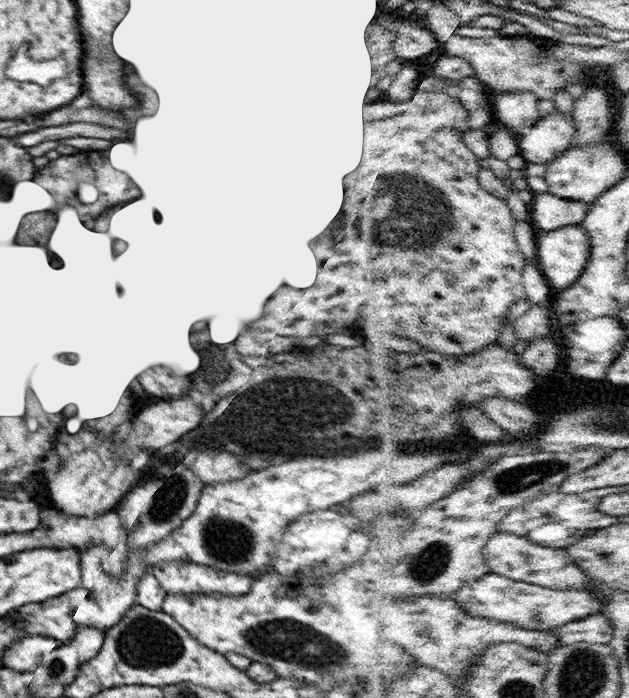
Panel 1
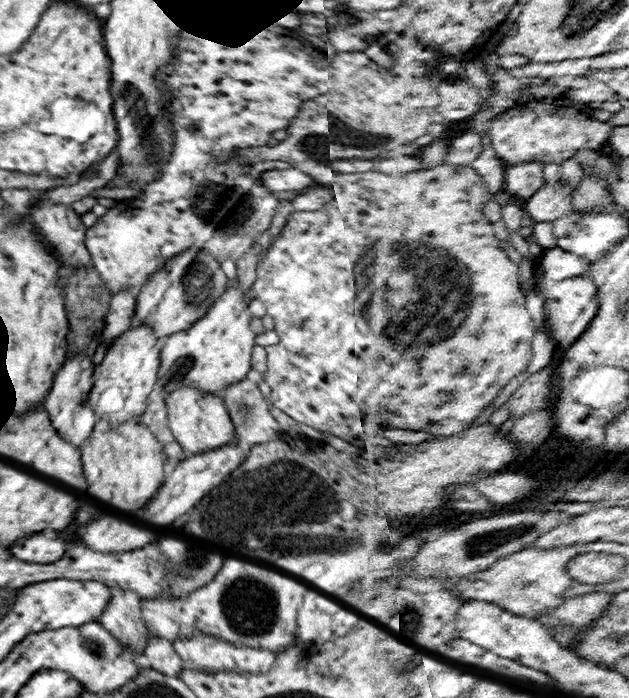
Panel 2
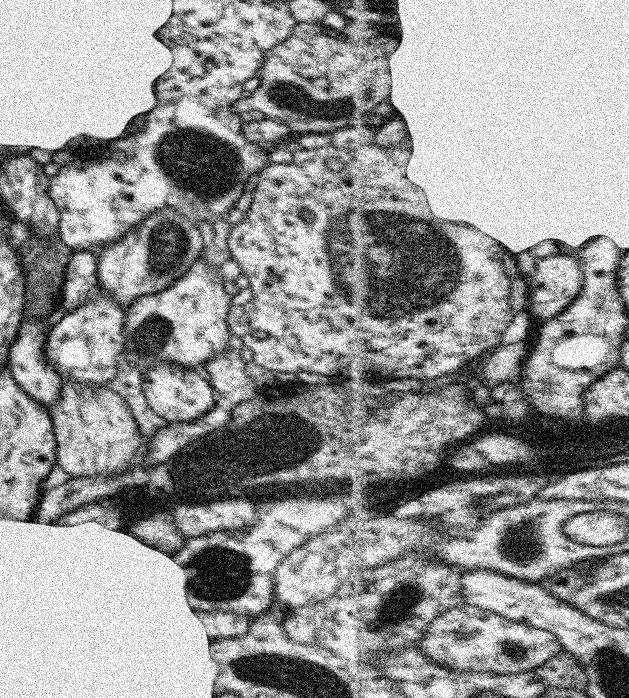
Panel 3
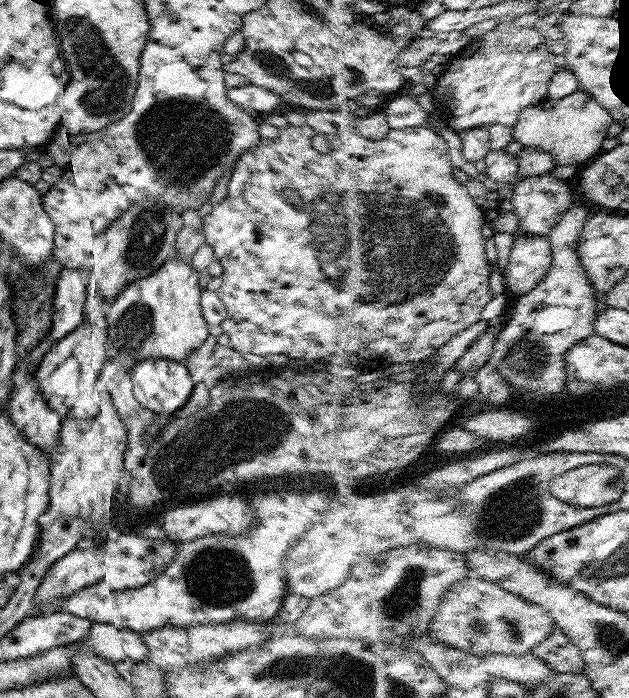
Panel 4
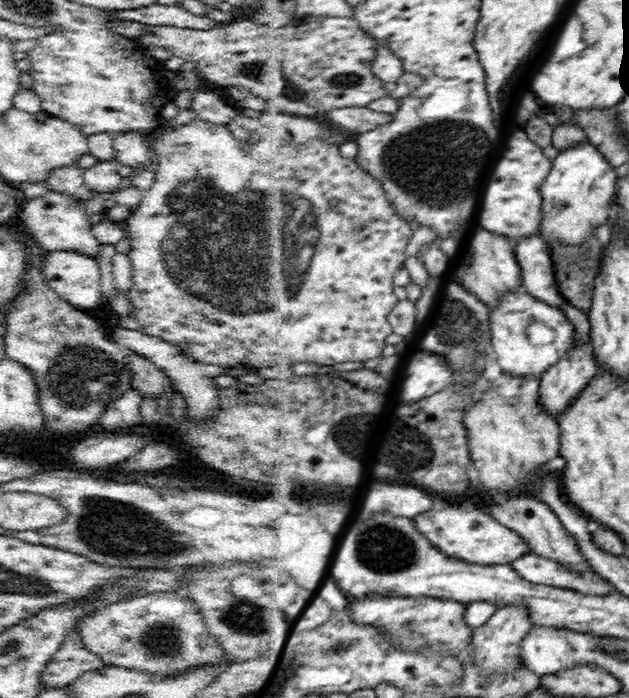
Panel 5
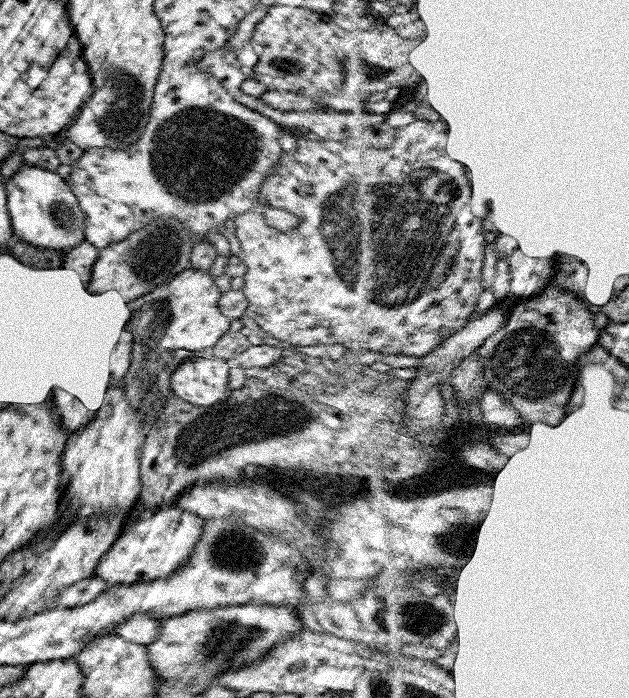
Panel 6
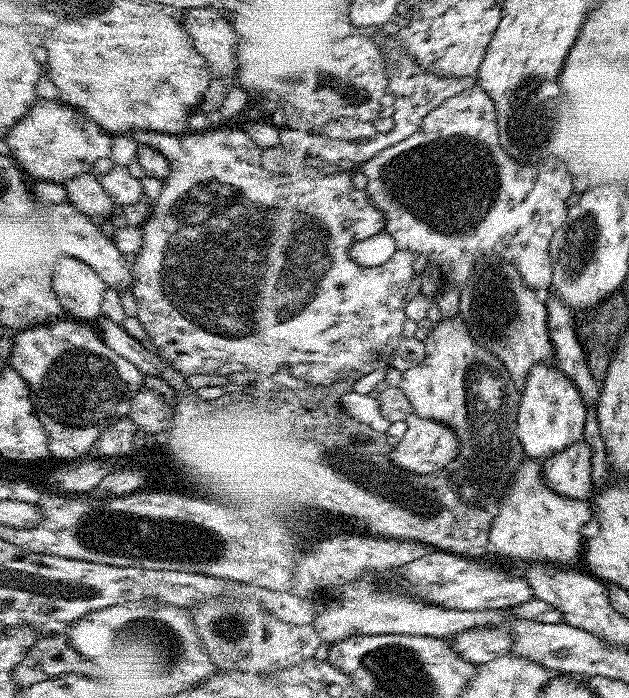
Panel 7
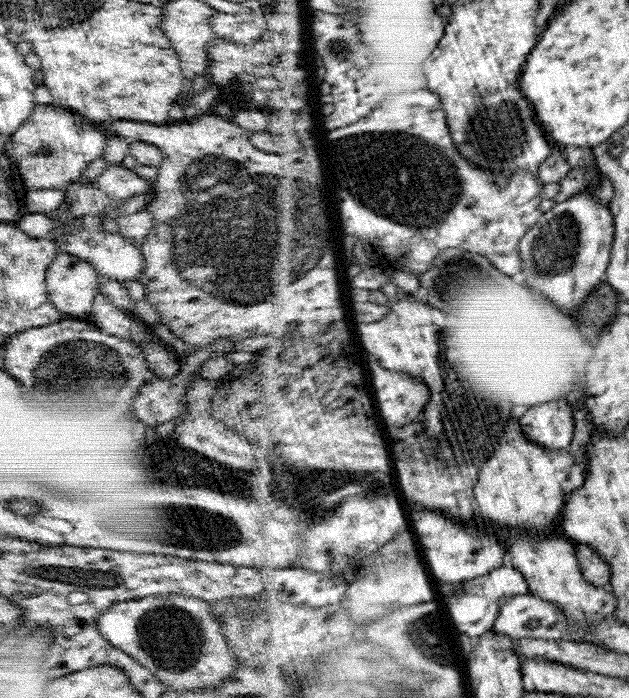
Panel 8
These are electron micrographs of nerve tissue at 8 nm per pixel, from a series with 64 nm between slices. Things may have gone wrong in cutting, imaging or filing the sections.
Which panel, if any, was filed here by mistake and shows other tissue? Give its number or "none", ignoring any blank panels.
none

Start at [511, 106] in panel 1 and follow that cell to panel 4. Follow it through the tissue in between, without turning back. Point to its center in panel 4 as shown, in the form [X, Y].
[477, 144]

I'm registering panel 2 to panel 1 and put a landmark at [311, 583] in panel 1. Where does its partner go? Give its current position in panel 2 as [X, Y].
[321, 649]

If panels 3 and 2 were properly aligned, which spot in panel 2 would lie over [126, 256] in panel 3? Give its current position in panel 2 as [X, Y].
[158, 302]

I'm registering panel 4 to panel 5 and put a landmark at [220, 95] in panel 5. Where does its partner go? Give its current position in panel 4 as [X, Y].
[391, 102]

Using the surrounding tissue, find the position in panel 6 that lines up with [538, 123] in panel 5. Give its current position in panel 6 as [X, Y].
[69, 144]

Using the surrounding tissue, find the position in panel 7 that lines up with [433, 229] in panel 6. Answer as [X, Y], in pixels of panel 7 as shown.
[191, 256]

